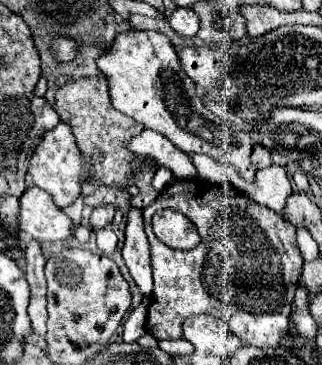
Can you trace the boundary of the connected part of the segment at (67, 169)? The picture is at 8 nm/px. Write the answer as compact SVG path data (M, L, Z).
M58 123L54 127L54 131L48 131L48 135L44 135L44 139L36 147L36 151L30 159L30 165L28 165L28 173L34 181L34 185L48 191L60 209L72 205L80 197L84 169L86 169L84 157L82 157L80 149L76 145L76 139L66 123Z

